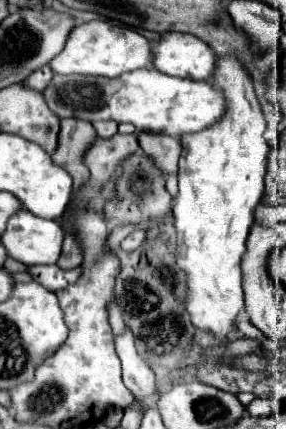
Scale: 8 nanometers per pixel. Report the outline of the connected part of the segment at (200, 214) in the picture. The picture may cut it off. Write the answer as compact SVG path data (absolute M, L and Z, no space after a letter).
M216 57L212 83L226 93L226 117L218 125L202 129L202 133L186 133L186 137L180 137L180 191L172 211L178 231L176 263L186 271L186 309L192 315L192 323L212 331L222 341L230 341L228 337L236 329L234 321L244 311L240 261L254 221L252 211L262 201L266 189L264 177L270 145L262 135L266 121L250 73L238 61L230 61L230 57Z

